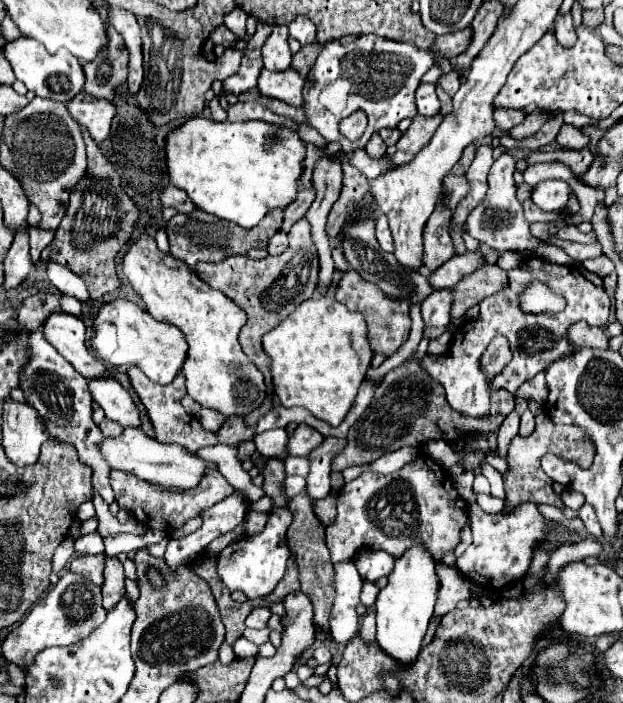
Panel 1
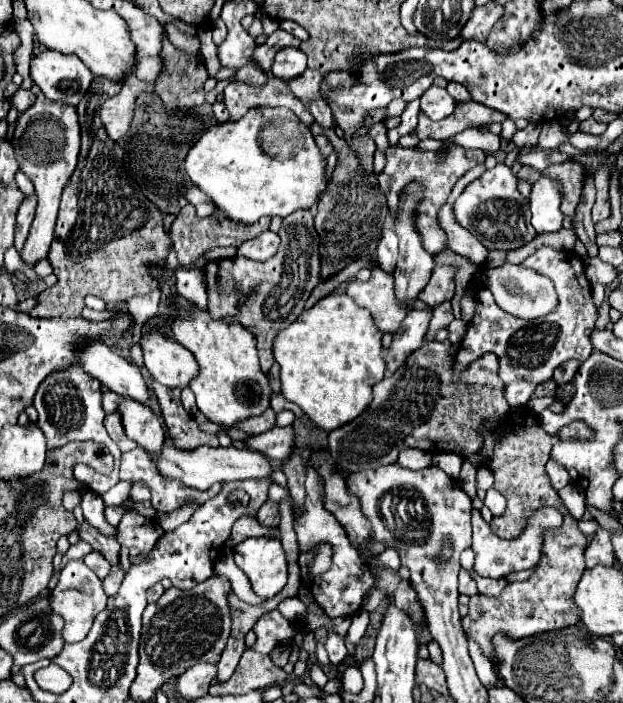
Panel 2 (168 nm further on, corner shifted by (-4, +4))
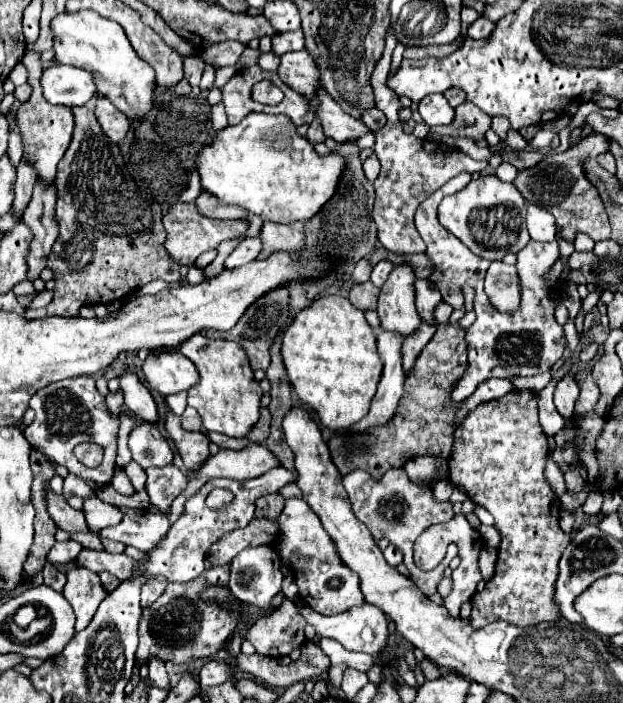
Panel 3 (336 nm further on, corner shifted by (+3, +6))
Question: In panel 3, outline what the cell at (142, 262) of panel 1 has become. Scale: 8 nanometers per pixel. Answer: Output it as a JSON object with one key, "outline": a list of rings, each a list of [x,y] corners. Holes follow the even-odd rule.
{"outline":[[[195,333],[191,339],[179,345],[179,351],[189,357],[197,371],[199,383],[189,389],[189,407],[195,407],[203,417],[207,431],[225,433],[229,437],[245,437],[247,431],[257,423],[261,387],[253,379],[253,369],[241,345],[227,339],[209,339],[203,333]]]}

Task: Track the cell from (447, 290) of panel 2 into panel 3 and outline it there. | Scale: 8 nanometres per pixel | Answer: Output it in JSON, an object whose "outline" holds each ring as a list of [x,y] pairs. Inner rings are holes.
{"outline":[[[417,279],[415,281],[415,305],[423,321],[435,321],[433,319],[433,309],[441,301],[441,293],[437,285],[429,279]]]}

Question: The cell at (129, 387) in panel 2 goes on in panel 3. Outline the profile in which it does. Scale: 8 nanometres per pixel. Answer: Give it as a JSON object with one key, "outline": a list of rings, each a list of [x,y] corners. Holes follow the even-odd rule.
{"outline":[[[125,369],[121,375],[119,375],[119,387],[123,391],[123,399],[125,399],[125,405],[135,413],[139,415],[141,419],[149,421],[149,423],[155,423],[159,419],[157,415],[157,405],[149,393],[149,389],[139,381],[139,377],[135,373],[131,373],[129,369]]]}

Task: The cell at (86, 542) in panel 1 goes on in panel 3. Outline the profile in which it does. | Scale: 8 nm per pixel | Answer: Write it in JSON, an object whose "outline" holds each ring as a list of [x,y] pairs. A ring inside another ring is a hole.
{"outline":[[[69,539],[65,543],[55,543],[47,555],[47,561],[55,563],[55,565],[67,565],[81,553],[81,549],[83,549],[81,543],[73,541],[73,539]]]}

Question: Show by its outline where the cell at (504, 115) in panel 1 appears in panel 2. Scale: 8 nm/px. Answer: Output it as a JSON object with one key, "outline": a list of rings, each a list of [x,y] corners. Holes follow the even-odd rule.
{"outline":[[[466,101],[456,105],[454,113],[442,121],[430,121],[424,113],[418,115],[418,127],[416,133],[420,139],[438,139],[438,141],[446,141],[448,137],[458,135],[464,129],[470,127],[480,127],[480,125],[492,125],[492,123],[502,123],[506,119],[506,115],[502,115],[500,111],[488,109],[486,105],[480,105],[476,101]]]}

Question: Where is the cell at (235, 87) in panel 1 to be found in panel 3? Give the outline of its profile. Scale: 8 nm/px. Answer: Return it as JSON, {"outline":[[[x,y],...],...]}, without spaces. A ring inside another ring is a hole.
{"outline":[[[301,29],[289,31],[289,33],[277,33],[277,35],[273,35],[271,51],[275,55],[283,55],[287,51],[299,51],[299,49],[303,49],[303,45],[305,45],[305,39],[303,39]]]}

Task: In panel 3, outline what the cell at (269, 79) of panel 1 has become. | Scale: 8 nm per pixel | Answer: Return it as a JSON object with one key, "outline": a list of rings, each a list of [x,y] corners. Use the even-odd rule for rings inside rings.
{"outline":[[[319,89],[317,97],[309,99],[309,107],[311,107],[313,115],[321,121],[325,135],[333,137],[337,143],[355,141],[369,131],[361,121],[343,113],[343,109],[337,105],[337,101],[325,89]]]}

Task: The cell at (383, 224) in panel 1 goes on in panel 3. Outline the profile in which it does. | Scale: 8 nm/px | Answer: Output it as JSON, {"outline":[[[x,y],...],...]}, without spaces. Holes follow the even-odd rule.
{"outline":[[[381,259],[377,265],[373,265],[373,271],[371,271],[371,281],[373,281],[377,287],[381,287],[381,285],[385,283],[387,275],[391,273],[391,269],[393,269],[393,263],[391,263],[389,259]]]}

